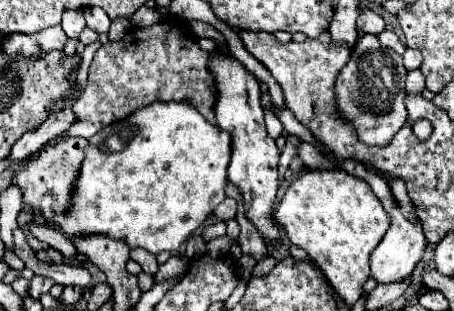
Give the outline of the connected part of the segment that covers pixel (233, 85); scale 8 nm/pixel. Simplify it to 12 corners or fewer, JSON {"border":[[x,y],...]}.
{"border":[[221,49],[215,119],[233,139],[227,179],[247,219],[275,241],[279,151],[259,81]]}

